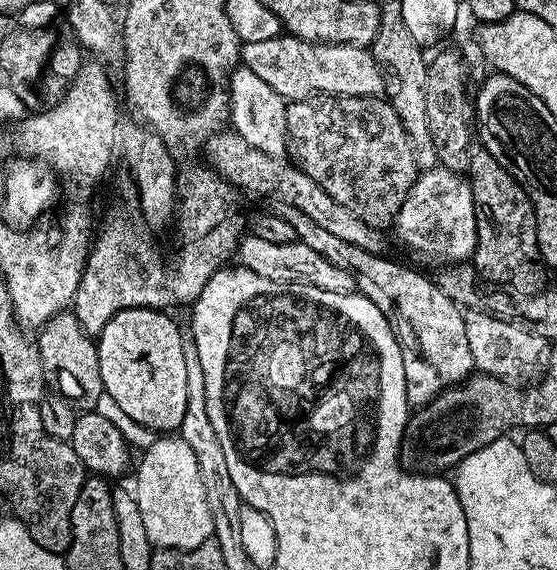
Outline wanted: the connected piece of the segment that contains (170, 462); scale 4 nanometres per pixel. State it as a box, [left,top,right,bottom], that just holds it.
[132,436,214,550]

